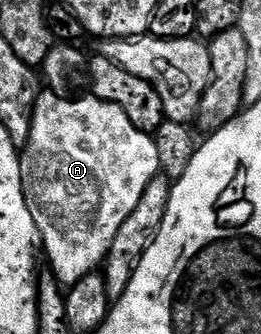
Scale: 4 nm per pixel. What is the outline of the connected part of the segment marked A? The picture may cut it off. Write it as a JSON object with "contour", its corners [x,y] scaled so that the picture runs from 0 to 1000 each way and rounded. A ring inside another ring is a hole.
{"contour":[[[199,275],[146,278],[142,308],[126,317],[119,407],[77,464],[96,608],[134,659],[134,683],[149,704],[153,734],[165,740],[169,769],[176,760],[192,790],[203,793],[192,796],[195,817],[249,862],[318,838],[318,826],[360,817],[398,787],[406,766],[418,763],[425,719],[441,719],[441,695],[456,695],[456,683],[471,683],[471,659],[487,659],[487,647],[502,647],[502,635],[517,635],[517,611],[533,611],[533,599],[548,599],[548,575],[563,575],[563,551],[579,551],[579,539],[605,530],[617,503],[609,461],[586,428],[590,404],[556,401],[533,383],[517,383],[517,371],[502,371],[502,359],[487,359],[487,341],[464,323],[352,287],[310,293],[299,305],[261,305],[257,296],[261,290]]]}

